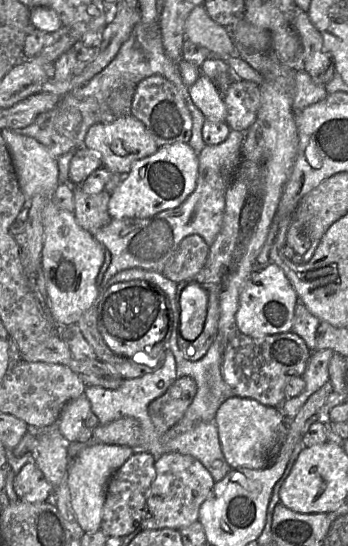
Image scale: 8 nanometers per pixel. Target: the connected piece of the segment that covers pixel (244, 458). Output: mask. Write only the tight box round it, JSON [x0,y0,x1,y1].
[213,396,288,468]

